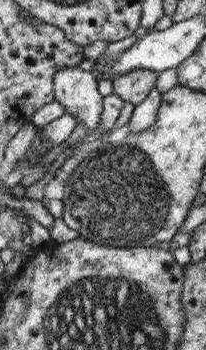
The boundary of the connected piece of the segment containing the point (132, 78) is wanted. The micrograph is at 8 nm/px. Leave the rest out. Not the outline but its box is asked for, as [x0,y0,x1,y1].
[111,68,157,104]

